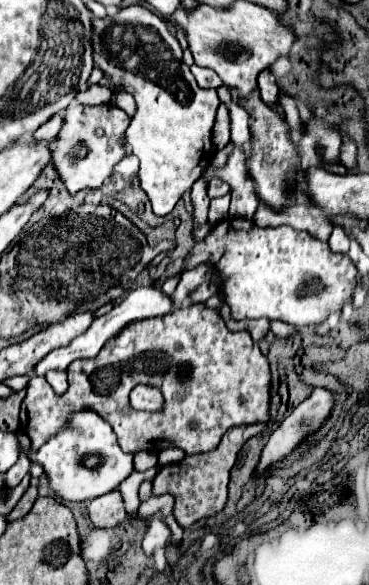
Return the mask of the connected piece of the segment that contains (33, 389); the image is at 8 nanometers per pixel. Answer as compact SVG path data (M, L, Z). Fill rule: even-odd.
M191 304L189 308L179 308L179 310L173 310L173 312L165 314L165 316L157 316L157 318L153 318L153 320L137 320L137 322L129 324L127 328L121 330L119 336L115 336L113 340L109 340L109 342L101 348L99 356L95 356L95 358L91 358L91 360L75 360L73 364L69 364L67 368L67 382L69 382L67 392L65 392L65 394L55 394L55 390L47 384L45 378L33 376L33 378L29 380L27 396L25 396L23 406L21 406L21 430L25 430L25 434L31 438L31 446L33 446L35 450L37 450L41 444L45 444L47 438L53 436L53 432L61 430L61 426L65 424L65 420L67 420L67 416L69 416L71 410L95 410L103 420L107 420L107 422L113 426L113 432L117 434L117 442L119 442L121 450L123 450L123 452L131 452L131 454L135 454L135 452L139 452L139 450L149 450L149 452L151 452L151 450L157 450L159 442L165 442L165 448L179 448L179 450L183 450L187 456L189 456L189 454L199 454L199 452L209 452L209 450L213 450L213 448L219 444L221 436L223 436L229 428L233 428L233 426L245 426L245 424L259 424L259 422L267 422L267 420L269 420L269 384L271 384L271 374L269 374L267 358L261 354L259 346L251 340L249 332L231 332L231 330L225 326L225 322L223 322L223 318L219 316L219 312L217 312L217 310L207 310L203 304ZM137 384L157 386L157 388L161 390L165 404L163 404L163 408L157 412L157 416L149 416L147 412L141 412L141 410L133 410L133 408L131 408L131 404L129 404L129 392L131 392Z

